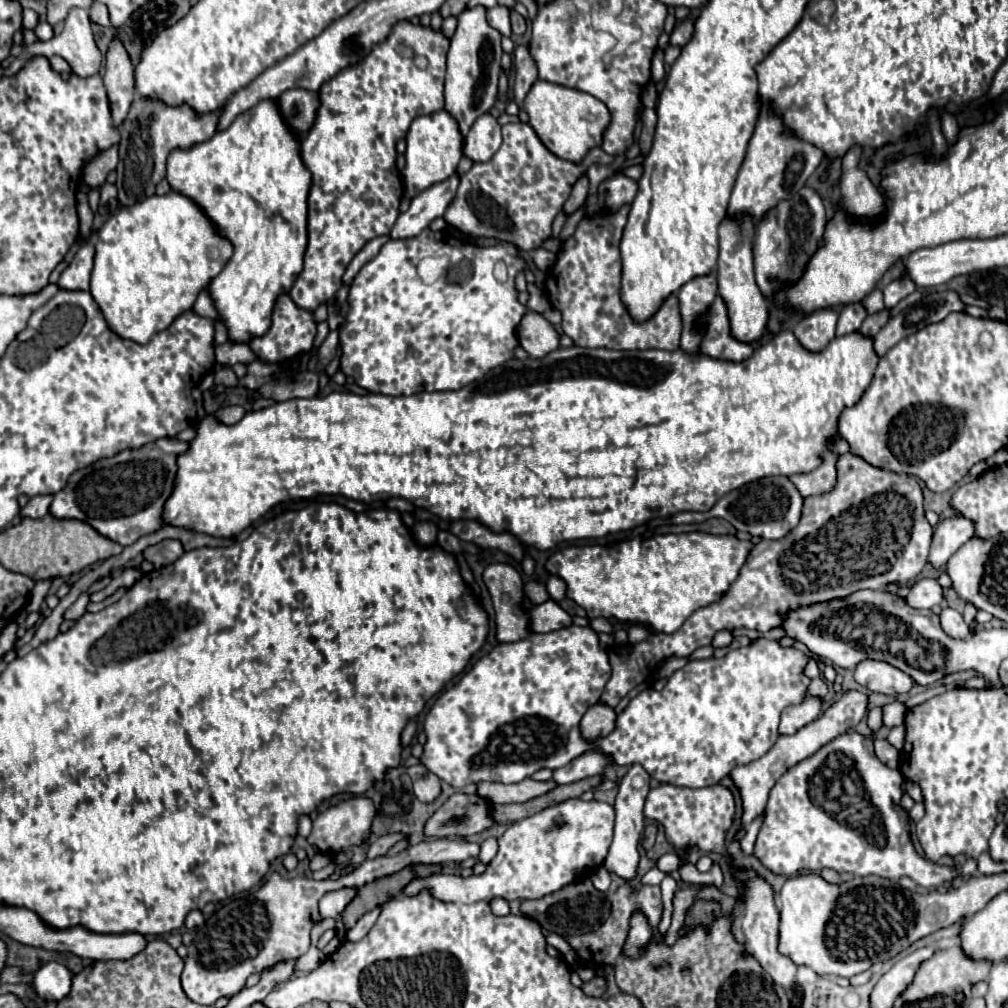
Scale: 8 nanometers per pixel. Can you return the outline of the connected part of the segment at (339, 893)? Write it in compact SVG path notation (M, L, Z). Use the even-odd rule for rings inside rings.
M343 887L343 889L337 889L337 891L329 891L323 895L323 899L319 901L319 911L321 911L321 917L333 917L337 919L343 909L351 903L351 899L355 897L357 889L355 887Z

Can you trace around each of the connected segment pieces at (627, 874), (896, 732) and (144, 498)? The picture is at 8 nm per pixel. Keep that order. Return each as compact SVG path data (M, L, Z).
M631 765L631 769L625 773L625 777L619 781L619 793L615 799L615 835L613 843L609 849L609 855L603 863L603 867L609 873L615 873L623 879L633 879L637 873L637 863L639 863L639 835L645 829L645 815L643 815L643 805L645 797L649 793L649 775L643 767Z
M899 725L899 727L893 727L891 729L891 733L889 733L889 737L887 737L887 741L895 747L895 749L903 749L903 739L905 739L905 727L903 725Z
M157 439L153 443L147 443L139 449L127 449L111 459L101 459L83 471L75 471L65 489L53 495L53 503L49 507L49 513L55 519L77 519L83 523L89 523L97 533L105 535L111 541L117 541L121 545L131 545L141 535L153 533L159 527L163 527L163 503L167 501L167 495L171 495L171 487L175 481L175 457L187 449L187 443L171 441L171 439Z

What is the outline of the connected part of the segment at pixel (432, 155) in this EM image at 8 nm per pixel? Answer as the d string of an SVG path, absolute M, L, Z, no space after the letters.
M447 111L417 117L411 123L411 129L407 133L407 151L405 151L407 163L405 163L405 169L401 171L403 189L405 189L407 199L413 199L427 187L431 187L439 181L445 181L447 177L453 175L453 171L457 169L457 165L461 161L459 159L461 141L463 139L459 135L459 127L455 127L455 119L451 119L451 115L447 115Z

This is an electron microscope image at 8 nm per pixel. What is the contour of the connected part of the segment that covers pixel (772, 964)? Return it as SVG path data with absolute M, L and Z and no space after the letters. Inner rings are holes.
M737 871L737 877L741 881L747 881L747 891L745 891L745 897L739 899L739 903L733 907L733 915L735 915L735 919L733 919L733 935L735 935L735 939L739 943L745 945L747 953L755 955L755 959L773 977L773 981L777 985L793 989L795 987L797 965L777 951L777 943L779 943L779 913L777 913L777 907L775 907L773 891L763 879L759 879L751 871Z

